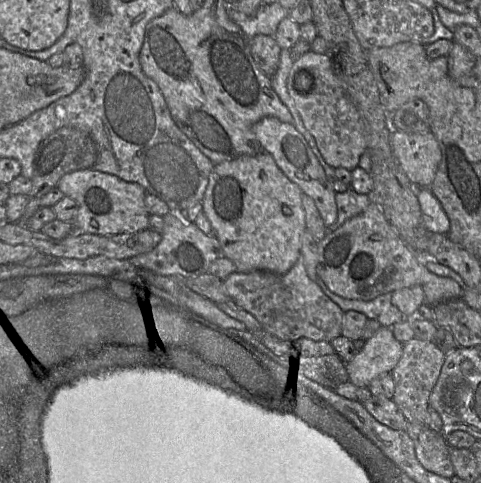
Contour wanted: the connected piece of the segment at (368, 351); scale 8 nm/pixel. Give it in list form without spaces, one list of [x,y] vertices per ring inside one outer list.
[[[381,326],[364,347],[346,363],[349,380],[356,386],[367,387],[376,377],[391,373],[403,351],[403,343],[393,334],[391,327]]]

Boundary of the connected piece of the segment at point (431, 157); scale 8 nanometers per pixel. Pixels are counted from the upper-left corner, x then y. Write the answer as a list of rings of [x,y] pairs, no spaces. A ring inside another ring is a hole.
[[[396,130],[391,145],[401,168],[416,188],[429,188],[441,161],[441,150],[432,132]]]

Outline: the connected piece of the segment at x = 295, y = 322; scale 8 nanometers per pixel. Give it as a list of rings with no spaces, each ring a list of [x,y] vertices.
[[[302,254],[295,265],[283,275],[267,271],[236,271],[224,279],[223,284],[231,300],[238,307],[252,314],[267,332],[281,340],[294,343],[300,338],[308,338],[314,341],[331,342],[342,336],[344,311],[309,277]]]

